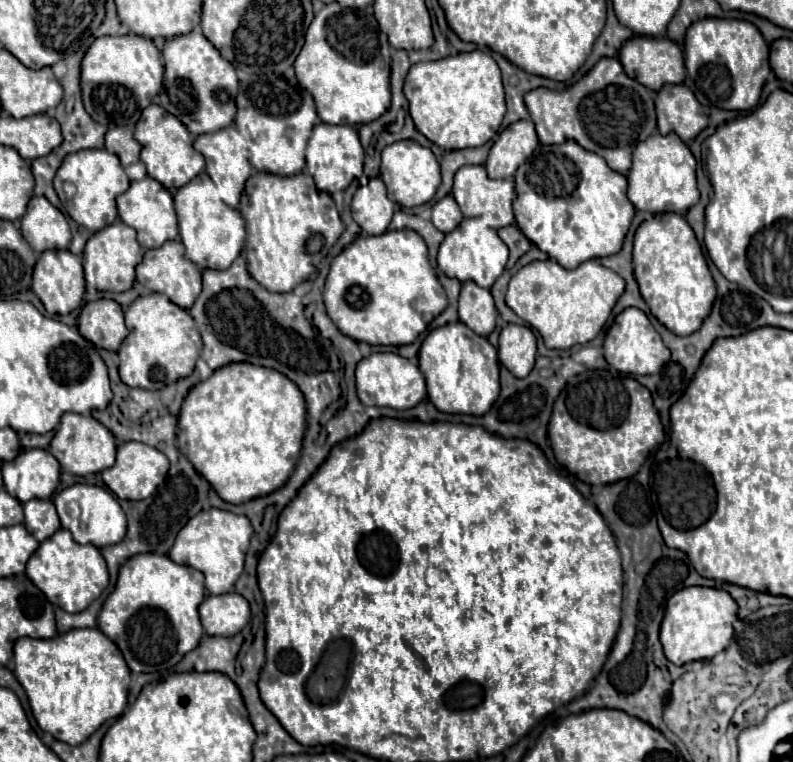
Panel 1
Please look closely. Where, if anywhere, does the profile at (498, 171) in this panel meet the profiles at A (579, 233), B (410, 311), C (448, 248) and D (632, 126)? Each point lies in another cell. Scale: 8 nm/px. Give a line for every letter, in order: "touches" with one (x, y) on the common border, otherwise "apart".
A: touches (525, 160)
B: apart
C: apart
D: touches (535, 130)

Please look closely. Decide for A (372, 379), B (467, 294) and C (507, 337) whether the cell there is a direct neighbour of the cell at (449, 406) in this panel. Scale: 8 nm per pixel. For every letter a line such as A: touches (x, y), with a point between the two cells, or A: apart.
A: touches (424, 378)
B: touches (472, 329)
C: touches (497, 356)

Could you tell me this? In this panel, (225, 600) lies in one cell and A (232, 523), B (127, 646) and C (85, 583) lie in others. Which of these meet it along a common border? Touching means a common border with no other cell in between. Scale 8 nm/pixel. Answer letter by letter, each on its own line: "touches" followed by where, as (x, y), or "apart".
A: touches (220, 594)
B: touches (199, 616)
C: apart

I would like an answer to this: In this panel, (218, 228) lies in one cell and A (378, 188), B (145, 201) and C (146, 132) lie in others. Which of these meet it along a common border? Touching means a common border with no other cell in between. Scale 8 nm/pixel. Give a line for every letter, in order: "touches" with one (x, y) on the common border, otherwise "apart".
A: apart
B: touches (176, 214)
C: touches (189, 180)

